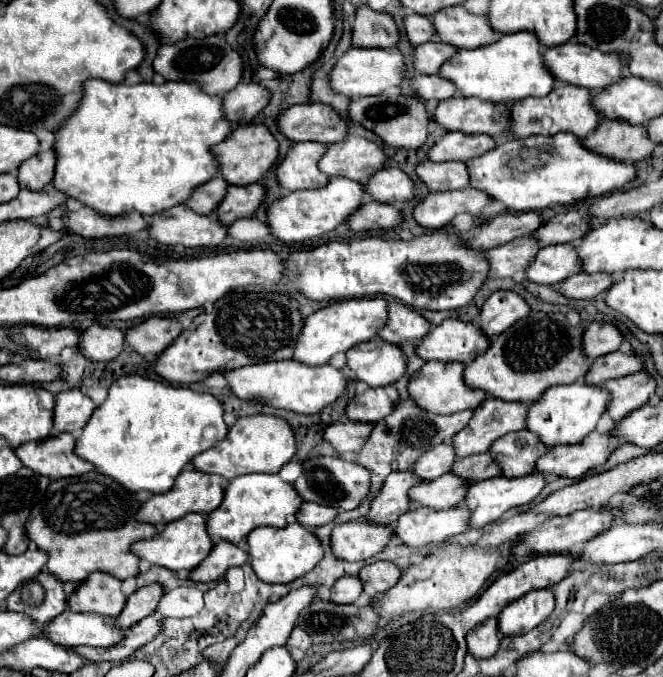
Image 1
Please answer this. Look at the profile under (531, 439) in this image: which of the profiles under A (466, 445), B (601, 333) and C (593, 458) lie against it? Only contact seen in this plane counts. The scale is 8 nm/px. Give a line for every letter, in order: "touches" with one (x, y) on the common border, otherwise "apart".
A: touches (505, 435)
B: apart
C: touches (540, 458)

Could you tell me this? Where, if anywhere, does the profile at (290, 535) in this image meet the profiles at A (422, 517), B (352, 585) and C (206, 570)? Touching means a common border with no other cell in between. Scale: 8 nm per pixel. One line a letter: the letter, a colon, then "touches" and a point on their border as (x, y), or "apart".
A: apart
B: apart
C: touches (248, 552)

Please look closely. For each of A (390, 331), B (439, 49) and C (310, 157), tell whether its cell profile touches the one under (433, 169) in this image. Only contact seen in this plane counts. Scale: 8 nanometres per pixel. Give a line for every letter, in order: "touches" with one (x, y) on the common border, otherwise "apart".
A: apart
B: apart
C: apart

